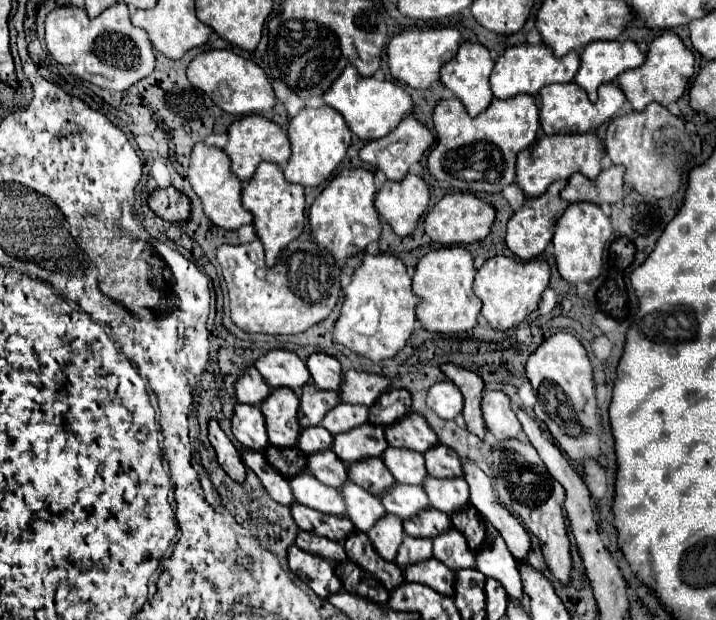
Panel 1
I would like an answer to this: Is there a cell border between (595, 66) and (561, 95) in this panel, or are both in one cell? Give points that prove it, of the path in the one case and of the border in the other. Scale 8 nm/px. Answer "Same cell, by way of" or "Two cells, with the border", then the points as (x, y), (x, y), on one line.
Two cells, with the border (573, 81), (574, 85), (585, 90), (592, 103), (597, 102), (598, 89), (602, 85), (615, 82)

